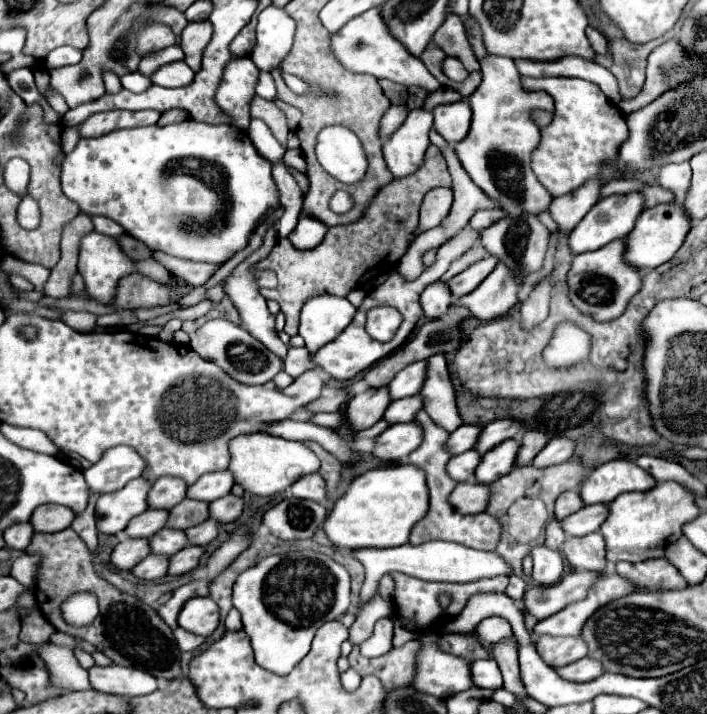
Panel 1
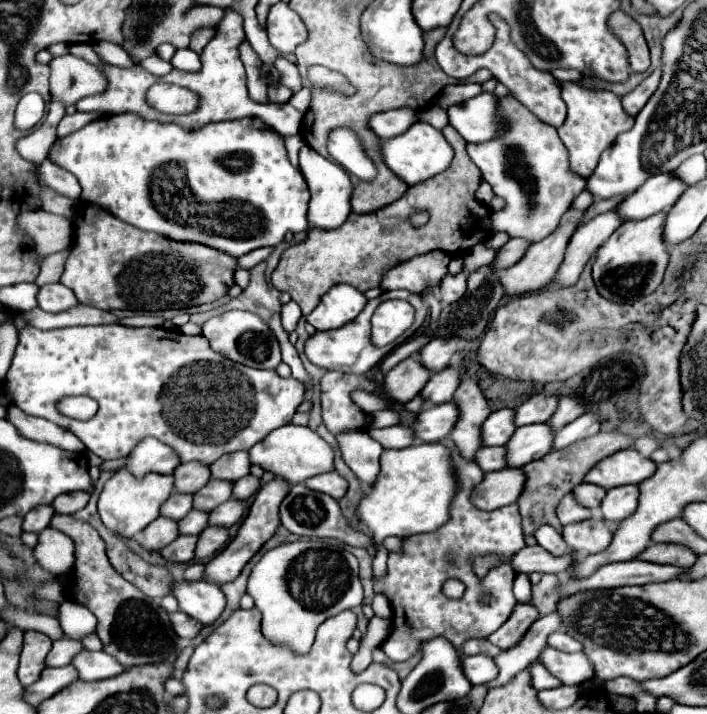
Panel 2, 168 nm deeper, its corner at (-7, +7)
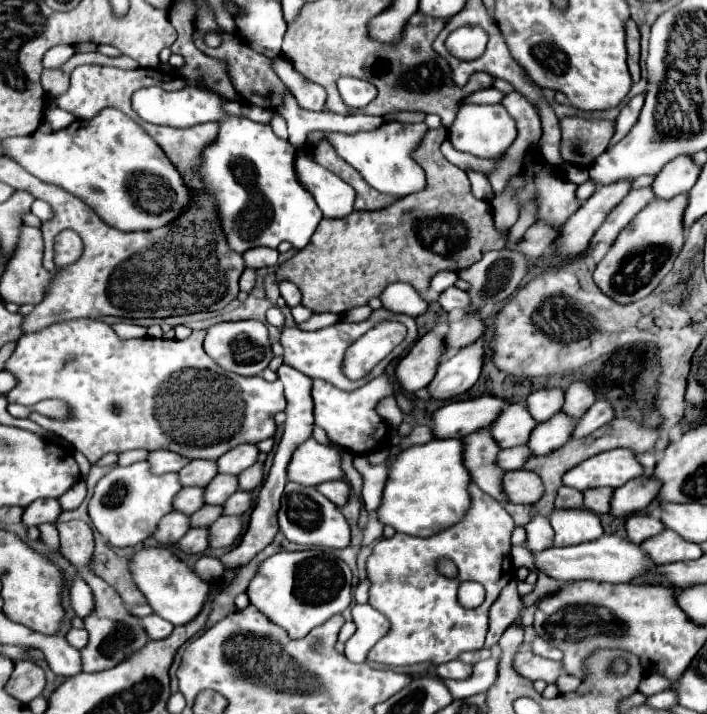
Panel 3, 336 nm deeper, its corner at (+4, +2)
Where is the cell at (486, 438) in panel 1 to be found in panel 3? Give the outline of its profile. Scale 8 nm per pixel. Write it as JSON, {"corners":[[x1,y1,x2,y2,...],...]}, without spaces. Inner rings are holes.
{"corners":[[543,388,529,394,525,404,533,420,543,422,549,420,553,414,557,414,563,406,563,394,565,394,563,388]]}

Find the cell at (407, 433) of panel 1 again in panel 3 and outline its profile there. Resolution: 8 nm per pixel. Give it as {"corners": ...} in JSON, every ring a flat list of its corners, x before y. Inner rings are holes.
{"corners":[[481,396,475,400,451,402,433,414,433,436,435,438,463,438,483,426,491,426,497,412,505,408,505,400,495,396]]}

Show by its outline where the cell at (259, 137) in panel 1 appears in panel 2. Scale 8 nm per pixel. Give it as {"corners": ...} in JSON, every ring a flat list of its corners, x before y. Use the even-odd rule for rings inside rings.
{"corners":[[304,145,300,149,300,171,302,171,302,175,308,183,310,195,312,195,310,211,308,211,308,219,312,221,312,225,320,227,320,229,336,229,338,225,342,225,348,219,348,215,352,213,350,199,352,199,354,187,350,183,348,173,338,163,316,153,310,145]]}

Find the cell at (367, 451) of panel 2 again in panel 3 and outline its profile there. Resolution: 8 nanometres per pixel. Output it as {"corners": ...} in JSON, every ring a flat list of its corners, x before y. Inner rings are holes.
{"corners":[[357,454,353,458,355,470,363,478,363,502,367,512,375,510,381,502,381,490,385,486,385,466,373,466,363,454]]}

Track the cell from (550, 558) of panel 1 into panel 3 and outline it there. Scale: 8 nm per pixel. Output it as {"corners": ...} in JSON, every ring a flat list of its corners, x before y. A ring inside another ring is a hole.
{"corners":[[533,518,527,526,527,542,525,546,531,552,541,552,553,546,553,528,547,518]]}

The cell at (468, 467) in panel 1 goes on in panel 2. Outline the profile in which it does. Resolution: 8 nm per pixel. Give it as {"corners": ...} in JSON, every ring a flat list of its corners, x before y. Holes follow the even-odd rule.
{"corners":[[482,447,476,453,476,463,484,473,504,469,506,467,506,447]]}

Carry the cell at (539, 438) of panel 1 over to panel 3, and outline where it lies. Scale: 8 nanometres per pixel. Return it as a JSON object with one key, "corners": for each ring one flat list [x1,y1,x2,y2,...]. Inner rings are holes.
{"corners":[[573,382,565,392,561,412,565,412,571,418,581,418,581,414,585,414,585,410,589,410,589,406,595,400,597,396,593,394,593,390,589,390,589,386,585,386,585,382]]}

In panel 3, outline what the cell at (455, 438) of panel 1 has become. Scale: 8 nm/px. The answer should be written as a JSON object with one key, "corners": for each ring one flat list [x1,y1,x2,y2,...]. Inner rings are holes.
{"corners":[[511,404,491,424,491,436,501,448,513,448,527,442,537,422,527,412,525,404]]}

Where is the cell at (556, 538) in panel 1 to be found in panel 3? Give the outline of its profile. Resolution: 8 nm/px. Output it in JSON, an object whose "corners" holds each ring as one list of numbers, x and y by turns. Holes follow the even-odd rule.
{"corners":[[561,486,555,498,555,510,579,510,581,508,581,492]]}

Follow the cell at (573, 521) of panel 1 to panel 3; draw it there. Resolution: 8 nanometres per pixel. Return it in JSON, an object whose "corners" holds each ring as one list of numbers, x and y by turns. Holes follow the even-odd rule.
{"corners":[[651,476,633,478,631,482,619,486,611,496,611,510,613,518,625,518,629,514,645,510,651,500,657,496,657,482]]}

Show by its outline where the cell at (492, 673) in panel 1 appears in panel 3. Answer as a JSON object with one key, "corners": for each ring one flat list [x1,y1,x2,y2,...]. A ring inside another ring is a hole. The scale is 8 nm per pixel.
{"corners":[[453,660,453,662,437,666,435,672,443,680,447,680,447,678,451,678,451,680,465,680,465,678,469,678,469,674,473,674,473,666,461,662,461,660]]}

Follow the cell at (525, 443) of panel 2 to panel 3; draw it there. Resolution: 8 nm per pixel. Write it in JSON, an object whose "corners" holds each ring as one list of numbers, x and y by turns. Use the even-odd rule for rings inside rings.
{"corners":[[557,412,553,418,533,428,533,434,527,440,527,448,533,452,533,456,543,456,561,448,569,440,569,430,573,430,573,422,575,420,567,414]]}

